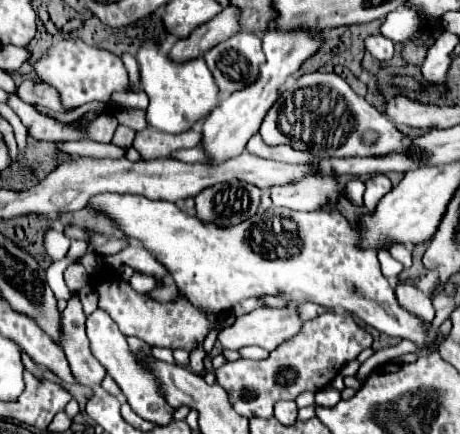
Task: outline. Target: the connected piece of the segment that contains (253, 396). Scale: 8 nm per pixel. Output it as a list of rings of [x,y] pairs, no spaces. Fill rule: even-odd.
[[[325,312],[325,314],[305,322],[301,334],[297,334],[297,338],[277,346],[277,350],[273,350],[269,354],[269,358],[265,358],[265,360],[239,358],[237,362],[225,362],[225,366],[221,366],[215,374],[217,374],[217,382],[229,394],[229,402],[237,414],[241,414],[245,418],[255,418],[255,416],[257,418],[273,418],[275,402],[295,400],[301,392],[317,392],[317,390],[329,386],[333,382],[333,378],[339,374],[339,370],[349,360],[355,360],[365,348],[371,348],[371,344],[373,344],[373,336],[367,330],[363,330],[351,314]]]

